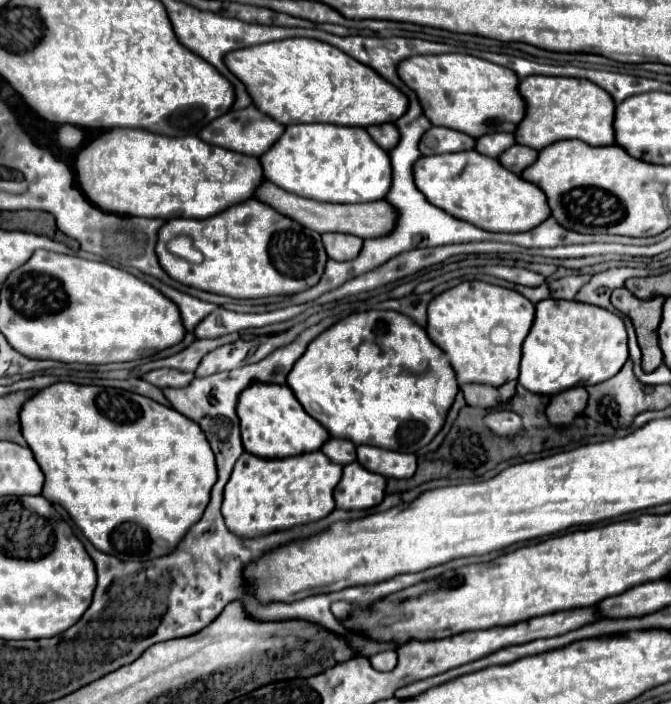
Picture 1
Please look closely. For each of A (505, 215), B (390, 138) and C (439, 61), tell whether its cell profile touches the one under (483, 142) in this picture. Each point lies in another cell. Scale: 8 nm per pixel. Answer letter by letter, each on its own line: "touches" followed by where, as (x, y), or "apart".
A: touches (485, 154)
B: apart
C: touches (495, 132)

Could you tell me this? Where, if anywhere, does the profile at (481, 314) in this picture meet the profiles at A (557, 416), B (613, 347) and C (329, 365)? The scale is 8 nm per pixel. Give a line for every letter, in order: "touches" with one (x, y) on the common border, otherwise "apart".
A: apart
B: touches (523, 341)
C: touches (445, 352)

